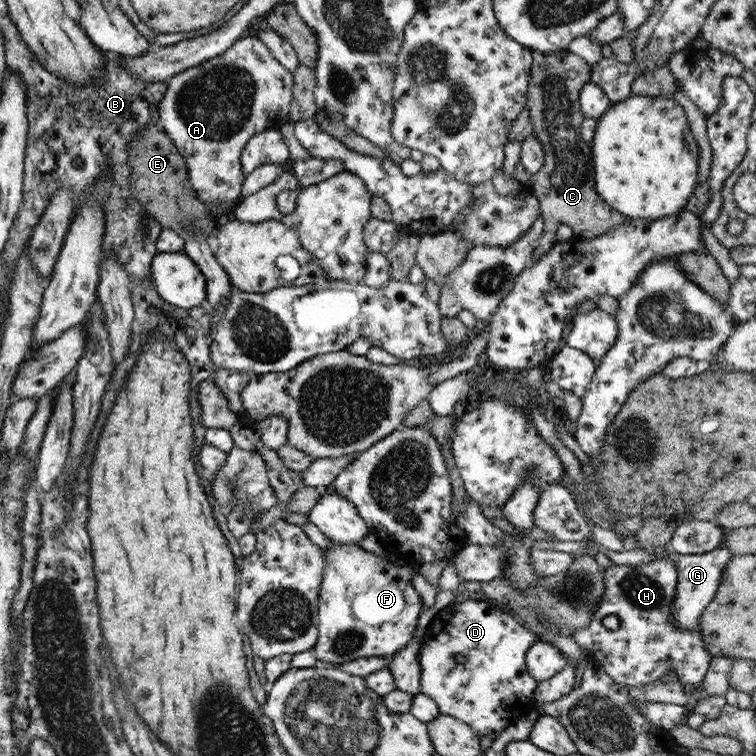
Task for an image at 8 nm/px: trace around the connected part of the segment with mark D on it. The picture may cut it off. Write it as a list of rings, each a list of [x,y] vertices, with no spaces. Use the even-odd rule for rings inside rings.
[[[466,596],[461,603],[451,603],[439,610],[421,637],[419,693],[428,696],[441,714],[461,720],[478,736],[487,736],[491,732],[500,734],[534,708],[531,696],[538,682],[525,669],[525,652],[536,640],[534,631],[525,628],[514,615]],[[456,654],[463,655],[465,661],[457,663],[453,658]]]

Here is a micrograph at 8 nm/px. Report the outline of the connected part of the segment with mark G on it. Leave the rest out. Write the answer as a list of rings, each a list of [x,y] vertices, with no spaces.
[[[723,545],[705,552],[703,554],[679,554],[675,551],[669,553],[671,562],[677,568],[676,586],[673,607],[671,607],[671,617],[681,629],[697,628],[698,618],[716,596],[715,592],[719,588],[721,572],[727,566],[731,553]]]

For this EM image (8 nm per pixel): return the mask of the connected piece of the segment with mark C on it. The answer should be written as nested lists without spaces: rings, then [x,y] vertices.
[[[567,49],[544,53],[531,51],[531,56],[525,107],[532,123],[532,134],[543,149],[543,166],[524,184],[529,186],[531,194],[537,199],[544,229],[531,253],[529,264],[538,262],[551,250],[555,227],[559,223],[571,227],[577,237],[591,240],[625,222],[625,217],[605,204],[595,192],[591,149],[579,135],[584,117],[579,111],[578,92],[589,81],[589,65]]]

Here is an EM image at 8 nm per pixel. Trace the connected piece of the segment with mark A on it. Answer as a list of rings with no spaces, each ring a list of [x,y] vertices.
[[[248,34],[241,36],[221,54],[166,79],[165,92],[157,104],[158,123],[182,156],[186,180],[207,210],[211,210],[211,203],[215,207],[227,205],[231,199],[238,196],[241,184],[245,180],[239,158],[241,150],[253,135],[269,127],[276,129],[281,123],[289,121],[292,86],[292,73],[273,58],[258,37]]]

